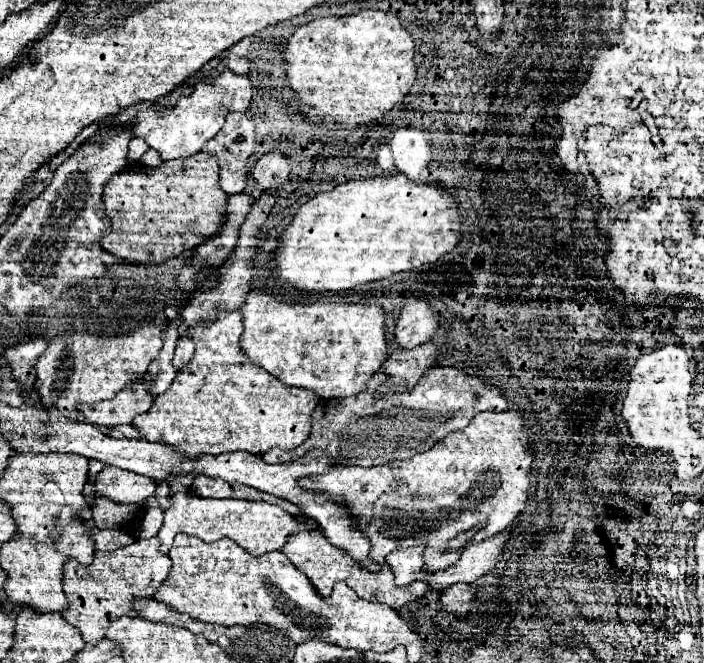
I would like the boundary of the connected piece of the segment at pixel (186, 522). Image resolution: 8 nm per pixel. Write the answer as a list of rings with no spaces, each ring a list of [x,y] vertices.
[[[190,490],[176,492],[172,496],[170,508],[164,512],[164,524],[158,532],[160,550],[168,554],[174,536],[178,532],[186,532],[200,540],[220,540],[230,538],[238,542],[242,548],[250,550],[250,554],[260,556],[272,550],[280,550],[286,542],[286,536],[292,532],[300,532],[310,528],[310,524],[298,522],[294,516],[284,512],[280,506],[272,506],[268,502],[250,502],[250,500],[214,500],[214,498],[200,498]]]

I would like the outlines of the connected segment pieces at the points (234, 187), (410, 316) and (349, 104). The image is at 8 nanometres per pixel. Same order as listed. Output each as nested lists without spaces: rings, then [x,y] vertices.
[[[228,114],[220,132],[204,144],[204,152],[218,158],[220,188],[226,194],[236,194],[246,188],[248,158],[254,150],[254,124],[246,114]]]
[[[408,300],[400,312],[400,322],[394,330],[394,340],[400,348],[416,348],[428,342],[438,328],[438,314],[418,300]]]
[[[360,10],[352,16],[326,16],[298,26],[286,40],[286,80],[300,100],[300,110],[312,122],[340,122],[346,126],[368,124],[392,110],[412,88],[416,78],[414,42],[398,18],[380,10]]]

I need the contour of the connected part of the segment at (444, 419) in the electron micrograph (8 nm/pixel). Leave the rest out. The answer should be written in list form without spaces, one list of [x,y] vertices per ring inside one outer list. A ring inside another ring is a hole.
[[[432,366],[416,386],[406,386],[404,390],[396,392],[386,392],[382,398],[376,398],[376,390],[388,382],[388,376],[382,372],[376,372],[366,384],[368,388],[348,396],[348,398],[332,398],[332,400],[322,400],[314,412],[312,412],[312,432],[304,444],[300,444],[294,450],[280,450],[280,448],[270,448],[268,452],[262,454],[262,460],[268,464],[280,464],[280,462],[292,462],[298,460],[300,456],[308,454],[310,450],[326,450],[332,458],[334,464],[356,464],[356,466],[378,466],[390,460],[398,458],[412,458],[414,454],[430,450],[438,440],[446,436],[446,432],[462,430],[466,424],[480,414],[482,410],[488,410],[488,388],[492,384],[484,384],[478,376],[470,376],[458,368],[436,368]]]

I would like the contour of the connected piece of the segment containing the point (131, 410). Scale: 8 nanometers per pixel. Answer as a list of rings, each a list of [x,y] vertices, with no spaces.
[[[146,378],[130,384],[128,388],[120,390],[112,400],[102,400],[98,404],[86,406],[80,404],[80,412],[86,418],[86,422],[94,426],[114,428],[120,424],[132,424],[132,420],[138,414],[144,414],[152,406],[152,396],[146,388]]]

